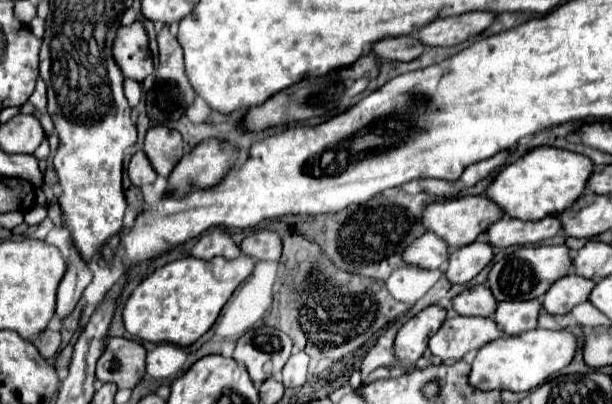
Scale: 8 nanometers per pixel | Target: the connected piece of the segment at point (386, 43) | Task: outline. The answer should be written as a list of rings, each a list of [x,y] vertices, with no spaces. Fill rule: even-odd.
[[[397,36],[397,38],[385,38],[383,42],[377,42],[377,46],[371,50],[377,54],[377,58],[391,58],[399,62],[411,62],[419,58],[425,52],[425,44],[411,36]]]

